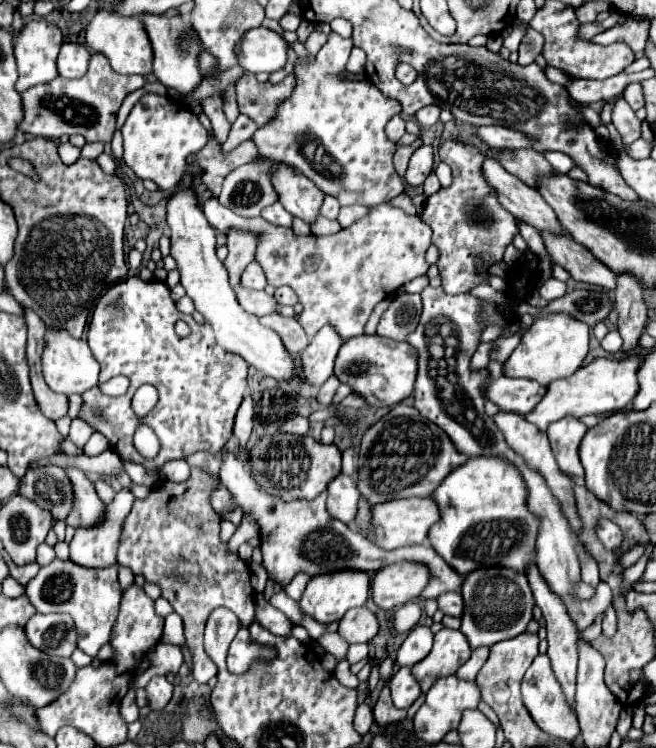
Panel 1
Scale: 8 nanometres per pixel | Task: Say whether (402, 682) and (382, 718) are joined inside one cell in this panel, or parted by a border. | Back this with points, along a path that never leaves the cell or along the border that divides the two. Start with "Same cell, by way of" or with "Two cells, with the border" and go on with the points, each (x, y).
Two cells, with the border (392, 678), (392, 681), (390, 682), (390, 694), (393, 703), (395, 704), (395, 707), (401, 709), (408, 709)

